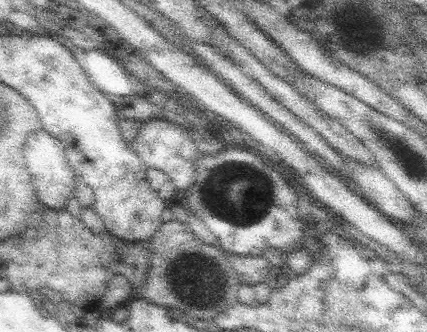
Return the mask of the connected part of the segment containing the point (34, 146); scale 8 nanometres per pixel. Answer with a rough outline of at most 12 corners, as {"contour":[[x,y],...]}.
{"contour":[[46,130],[24,144],[44,208],[64,210],[74,172],[64,144]]}

